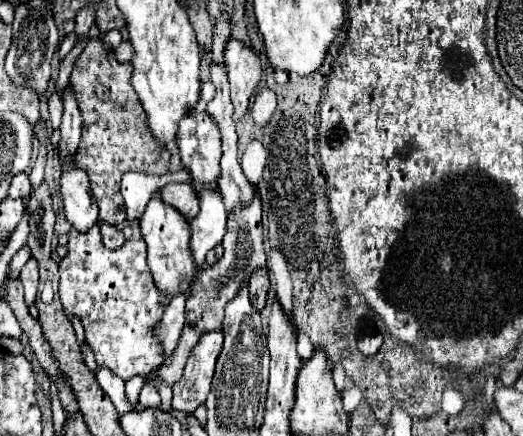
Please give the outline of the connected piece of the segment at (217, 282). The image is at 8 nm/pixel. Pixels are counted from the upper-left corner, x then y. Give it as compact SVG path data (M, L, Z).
M254 190L254 196L250 202L244 202L244 206L234 206L230 216L228 216L228 230L226 236L222 240L224 246L224 256L212 264L206 266L196 282L190 286L190 296L186 298L186 322L184 322L184 330L180 336L180 342L176 346L176 350L172 352L172 356L158 366L152 374L146 376L146 384L150 386L174 386L176 382L180 382L180 374L184 372L186 360L192 352L192 348L198 344L200 336L212 330L220 330L222 328L222 318L224 318L224 306L228 304L228 300L236 298L236 294L240 292L240 286L244 286L244 282L250 278L252 270L258 270L260 266L266 266L266 254L264 254L264 246L262 246L264 234L262 234L262 202L260 202L260 194L258 190Z

